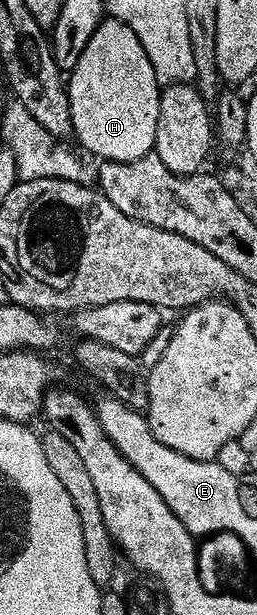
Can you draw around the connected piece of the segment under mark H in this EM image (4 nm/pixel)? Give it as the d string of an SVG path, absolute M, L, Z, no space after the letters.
M111 19L104 20L98 31L94 31L90 47L86 47L82 59L78 59L78 67L70 75L66 86L73 113L74 137L80 140L79 148L85 154L93 153L100 157L101 162L137 161L155 150L162 86L154 75L154 63L150 63L146 47L138 43L138 35L134 35L128 25Z

